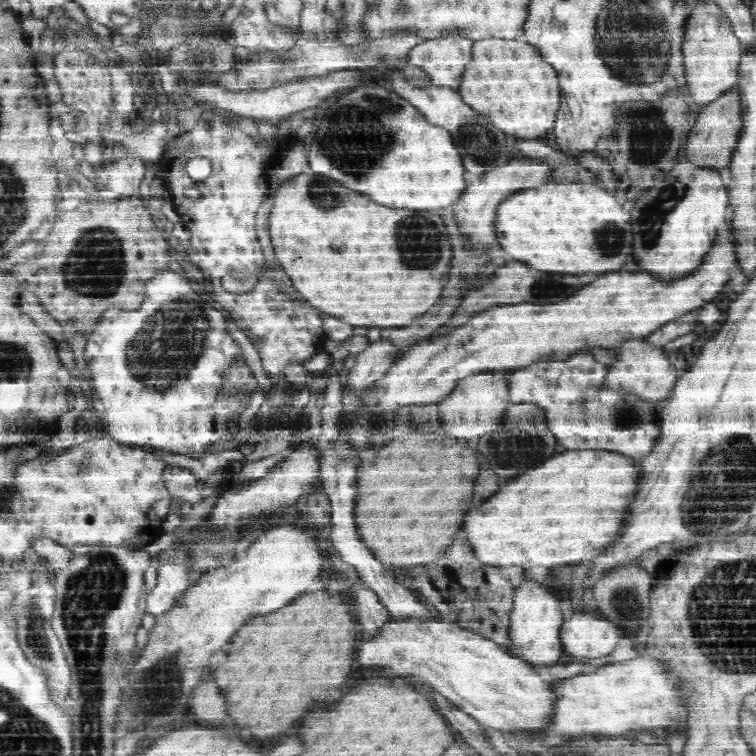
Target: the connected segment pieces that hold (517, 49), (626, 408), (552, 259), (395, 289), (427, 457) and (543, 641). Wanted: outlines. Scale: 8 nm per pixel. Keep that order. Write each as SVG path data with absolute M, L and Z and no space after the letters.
M486 37L473 41L471 61L458 89L474 110L485 114L496 128L519 139L543 138L554 126L560 106L558 72L542 58L538 47L519 38Z
M576 350L563 358L548 357L518 366L512 370L509 379L509 397L514 402L535 402L545 411L550 430L557 436L557 440L566 449L572 448L604 448L615 450L626 456L643 458L653 451L661 441L661 417L656 416L658 400L649 400L635 390L614 390L604 385L606 378L606 365L594 359L587 350Z
M548 180L536 190L515 192L498 207L498 234L500 244L516 260L522 260L538 270L586 274L586 272L610 272L620 270L628 254L632 254L632 226L630 214L620 206L613 191L604 190L597 184L585 182L558 183Z
M320 173L298 174L280 186L269 214L275 256L292 278L294 288L316 308L353 327L388 328L408 326L440 300L444 286L450 282L454 250L444 220L436 212L386 208Z
M418 428L414 432L412 430L406 432L402 440L396 438L388 442L372 458L362 460L358 470L356 518L362 538L388 567L392 565L412 567L412 564L430 563L436 560L438 556L442 556L442 552L446 552L454 534L458 534L464 526L462 520L470 510L478 472L482 472L482 456L478 454L478 448L466 448L462 440L450 436L438 436L438 432Z
M554 577L544 582L526 580L515 588L510 627L510 636L517 646L514 654L535 666L556 663L563 652L560 636L561 626L564 624L562 600L568 596L568 590L562 590L562 585L558 585L557 581L559 579Z

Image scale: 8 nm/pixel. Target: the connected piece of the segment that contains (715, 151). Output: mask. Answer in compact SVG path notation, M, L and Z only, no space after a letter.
M740 85L732 86L722 92L716 100L701 105L695 124L687 134L687 152L689 160L702 166L717 166L722 169L731 165L731 158L737 149L741 134L743 133L743 106L742 90Z

